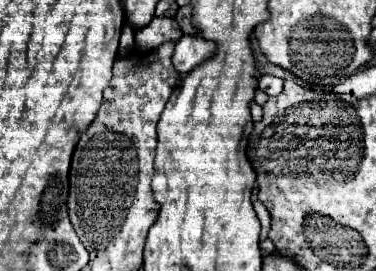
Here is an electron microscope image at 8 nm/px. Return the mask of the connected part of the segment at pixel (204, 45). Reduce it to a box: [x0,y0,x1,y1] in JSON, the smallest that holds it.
[173,36,215,74]

